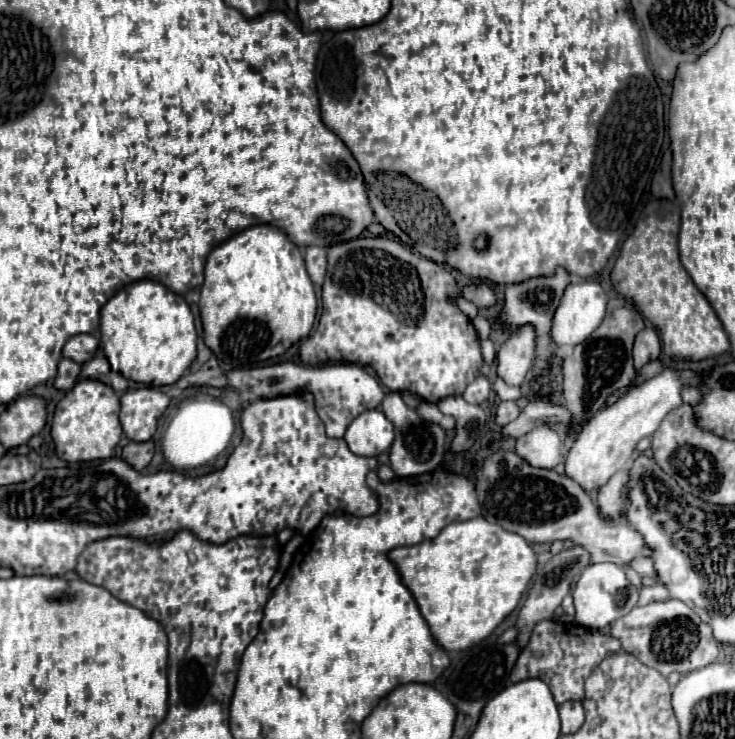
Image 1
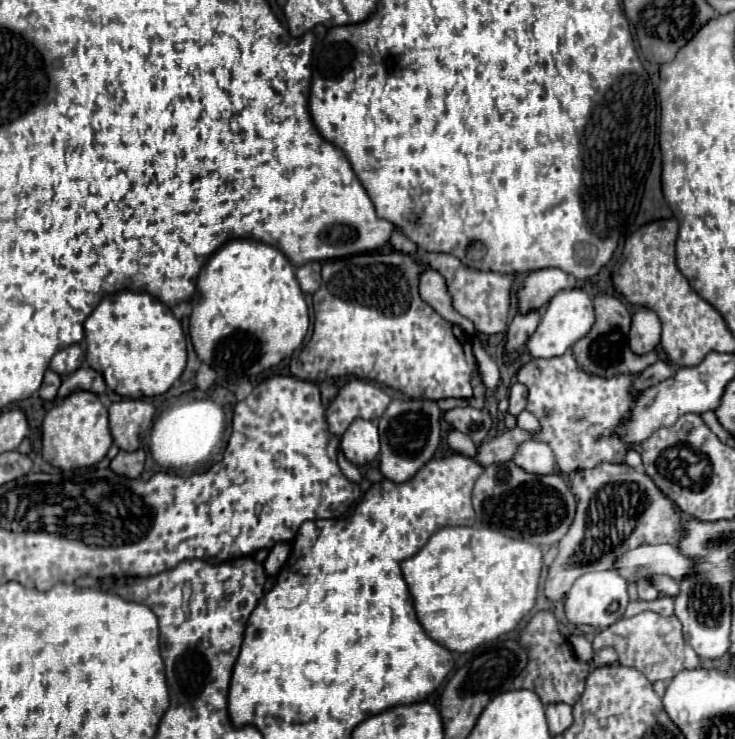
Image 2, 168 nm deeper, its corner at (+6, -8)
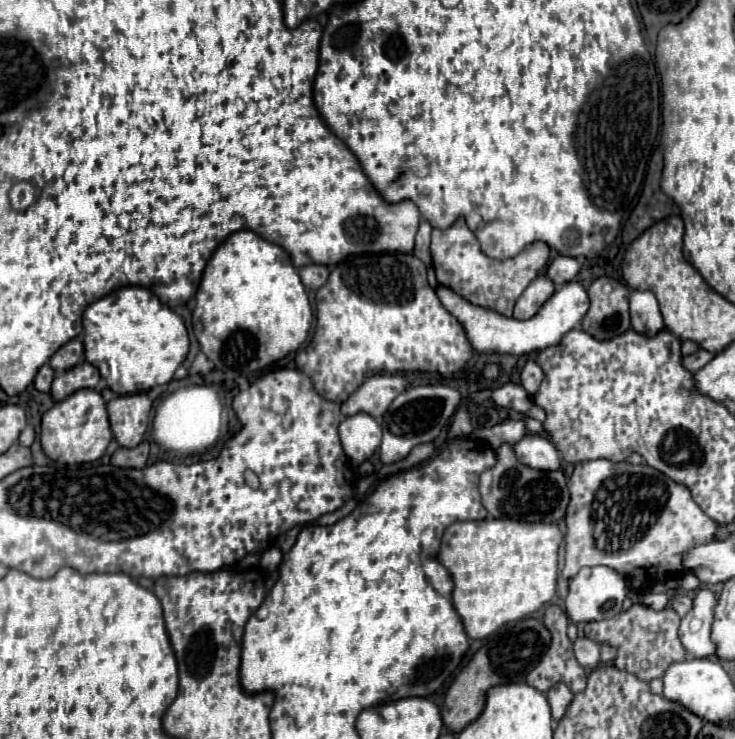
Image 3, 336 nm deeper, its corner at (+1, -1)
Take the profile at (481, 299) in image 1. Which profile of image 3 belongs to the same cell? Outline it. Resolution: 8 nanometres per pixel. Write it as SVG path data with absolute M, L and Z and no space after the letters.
M457 221L449 229L433 229L431 235L431 257L439 285L453 289L457 295L473 305L511 317L515 301L521 297L525 287L543 271L551 259L551 249L545 243L533 243L513 259L497 261L481 253L479 241L463 221Z

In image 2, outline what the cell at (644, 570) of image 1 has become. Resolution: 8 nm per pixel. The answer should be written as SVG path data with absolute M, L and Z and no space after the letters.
M652 576L652 582L656 590L664 596L676 596L680 592L680 584L668 576Z

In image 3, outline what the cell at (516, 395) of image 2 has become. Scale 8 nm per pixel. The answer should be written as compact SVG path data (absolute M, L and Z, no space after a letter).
M527 361L527 365L525 365L523 371L521 371L521 385L525 387L525 391L527 391L531 397L537 393L541 381L543 381L543 371L541 371L541 367L539 367L535 361Z

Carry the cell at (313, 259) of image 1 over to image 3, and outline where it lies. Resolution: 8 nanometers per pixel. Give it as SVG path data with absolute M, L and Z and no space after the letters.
M305 265L299 269L299 277L307 289L319 289L325 285L329 269L325 265Z

